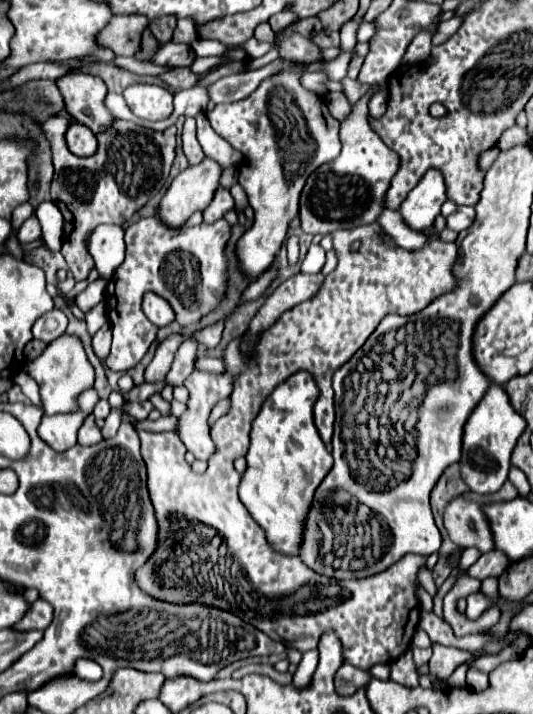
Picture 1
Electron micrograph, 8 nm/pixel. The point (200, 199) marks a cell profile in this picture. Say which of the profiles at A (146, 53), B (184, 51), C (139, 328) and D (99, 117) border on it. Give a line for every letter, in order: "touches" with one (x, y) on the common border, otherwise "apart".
A: apart
B: apart
C: touches (166, 226)
D: apart

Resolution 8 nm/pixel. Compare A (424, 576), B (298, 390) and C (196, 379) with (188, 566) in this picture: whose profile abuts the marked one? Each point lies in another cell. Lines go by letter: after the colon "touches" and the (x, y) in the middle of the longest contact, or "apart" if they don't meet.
A: touches (417, 575)
B: touches (312, 408)
C: touches (213, 442)

